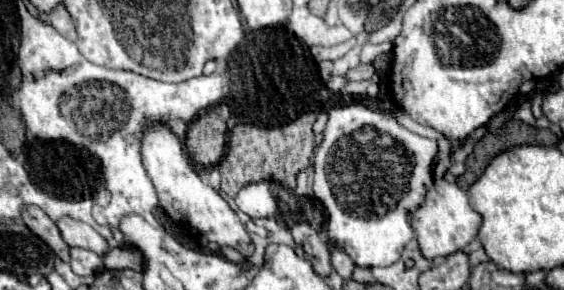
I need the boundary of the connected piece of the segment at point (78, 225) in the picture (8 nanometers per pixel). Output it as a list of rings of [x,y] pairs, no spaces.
[[[63,217],[57,221],[57,227],[59,227],[59,231],[69,247],[83,247],[83,249],[89,249],[101,257],[109,249],[107,241],[91,225],[83,223],[83,221]]]

